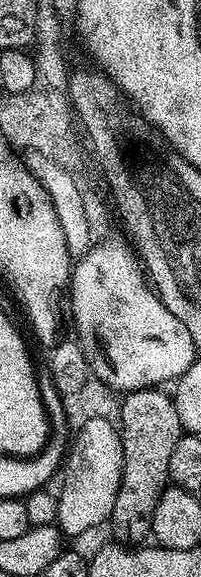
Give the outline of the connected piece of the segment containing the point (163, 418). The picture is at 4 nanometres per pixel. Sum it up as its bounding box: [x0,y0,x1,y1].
[110,387,182,543]

